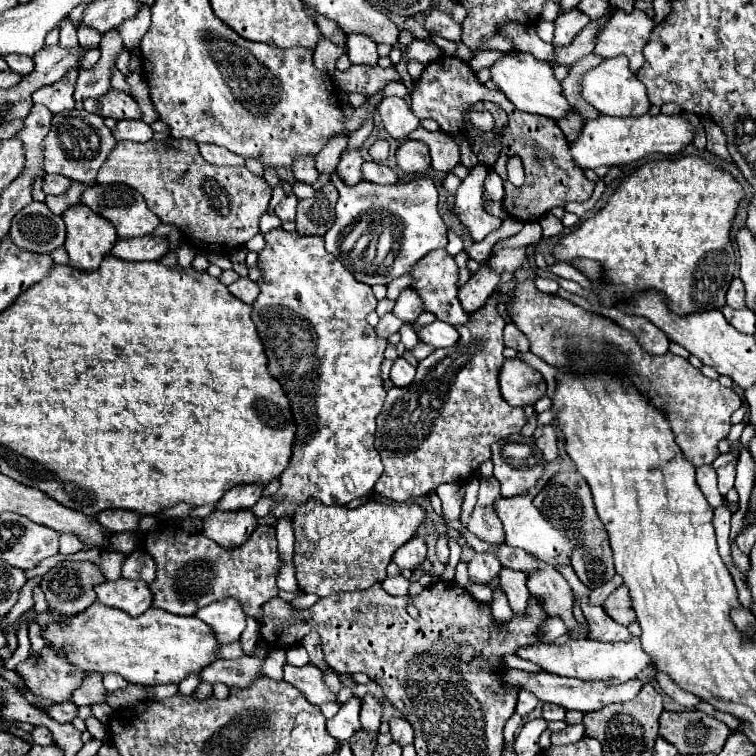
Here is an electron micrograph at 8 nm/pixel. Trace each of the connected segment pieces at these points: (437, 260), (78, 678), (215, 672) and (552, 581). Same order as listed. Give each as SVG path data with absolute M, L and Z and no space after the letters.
M438 248L434 252L428 252L418 264L414 266L414 272L410 272L414 282L412 288L418 292L418 296L424 300L424 308L432 314L436 314L438 320L448 322L452 326L466 324L468 314L462 310L458 300L458 266L454 262L454 256L450 256L444 248Z
M44 646L40 654L30 652L28 660L18 664L14 672L24 680L24 686L40 698L46 698L54 704L68 702L72 692L82 686L82 680L88 672L76 668L68 658L60 656L52 646Z
M242 656L238 660L216 660L200 672L200 680L208 684L226 684L228 688L248 688L262 676L260 656Z
M540 564L540 570L528 576L528 590L534 600L544 608L546 616L562 618L566 630L572 634L578 628L578 622L572 616L572 588L566 584L566 578L560 572L548 568L548 564Z

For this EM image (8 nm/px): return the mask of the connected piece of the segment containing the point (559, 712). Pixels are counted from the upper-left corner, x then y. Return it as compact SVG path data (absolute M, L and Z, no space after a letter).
M544 704L542 706L542 718L544 720L564 720L564 714L566 714L566 710L558 708L556 704Z

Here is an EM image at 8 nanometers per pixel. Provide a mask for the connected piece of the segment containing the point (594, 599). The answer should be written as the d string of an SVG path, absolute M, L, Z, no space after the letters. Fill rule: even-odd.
M616 574L616 576L614 576L614 580L610 580L610 584L602 584L602 586L598 586L596 590L592 590L592 592L590 592L588 602L590 602L590 604L600 606L600 604L606 600L606 596L608 596L610 592L614 592L618 586L622 586L622 578Z

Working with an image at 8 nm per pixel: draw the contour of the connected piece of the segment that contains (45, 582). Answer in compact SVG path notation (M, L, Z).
M62 562L50 568L40 582L46 602L52 610L74 616L84 612L94 600L94 586L102 584L104 576L92 562Z

